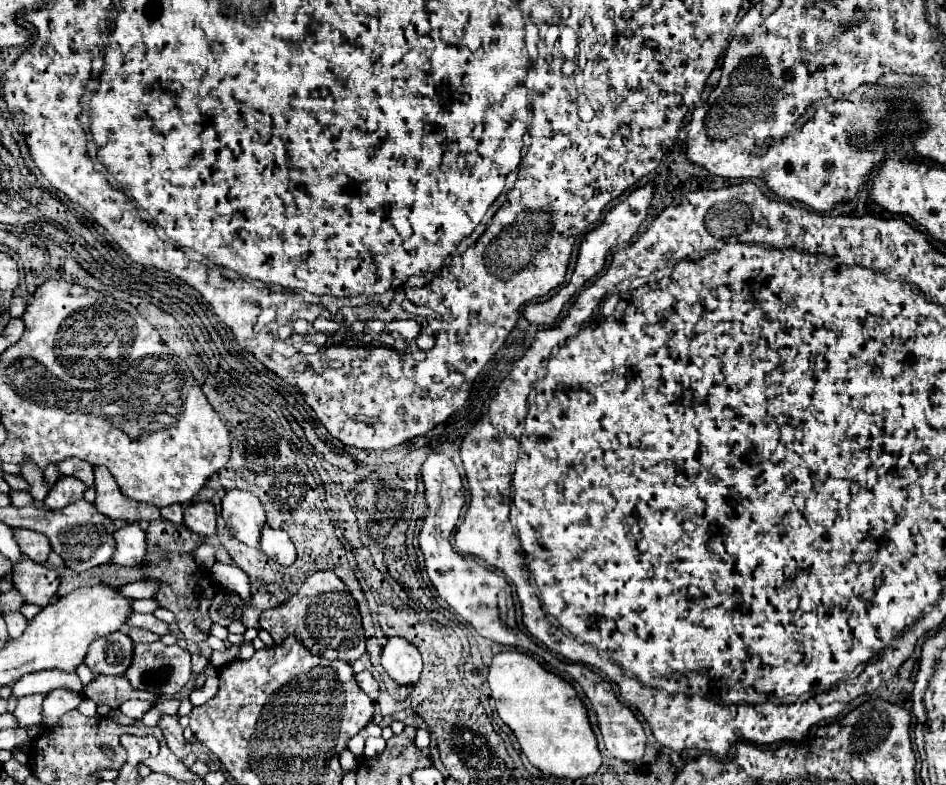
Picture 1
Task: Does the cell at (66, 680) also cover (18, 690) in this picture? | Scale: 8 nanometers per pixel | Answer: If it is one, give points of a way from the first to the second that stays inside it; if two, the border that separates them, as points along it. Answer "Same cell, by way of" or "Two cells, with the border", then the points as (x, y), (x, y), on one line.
Same cell, by way of (42, 683)

